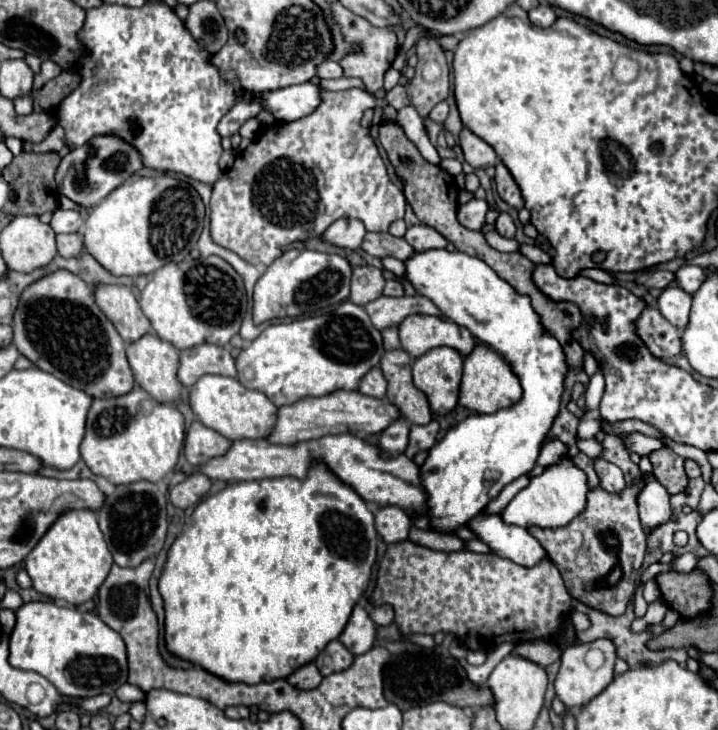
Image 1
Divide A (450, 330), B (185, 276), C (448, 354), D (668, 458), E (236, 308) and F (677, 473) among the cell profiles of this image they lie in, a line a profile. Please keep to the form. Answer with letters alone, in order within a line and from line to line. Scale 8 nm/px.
A
B E
C
D F

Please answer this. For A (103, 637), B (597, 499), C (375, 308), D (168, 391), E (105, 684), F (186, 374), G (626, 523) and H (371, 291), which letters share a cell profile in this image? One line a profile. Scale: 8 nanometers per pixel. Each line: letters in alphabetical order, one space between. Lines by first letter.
A E
B G
C
D
F
H

